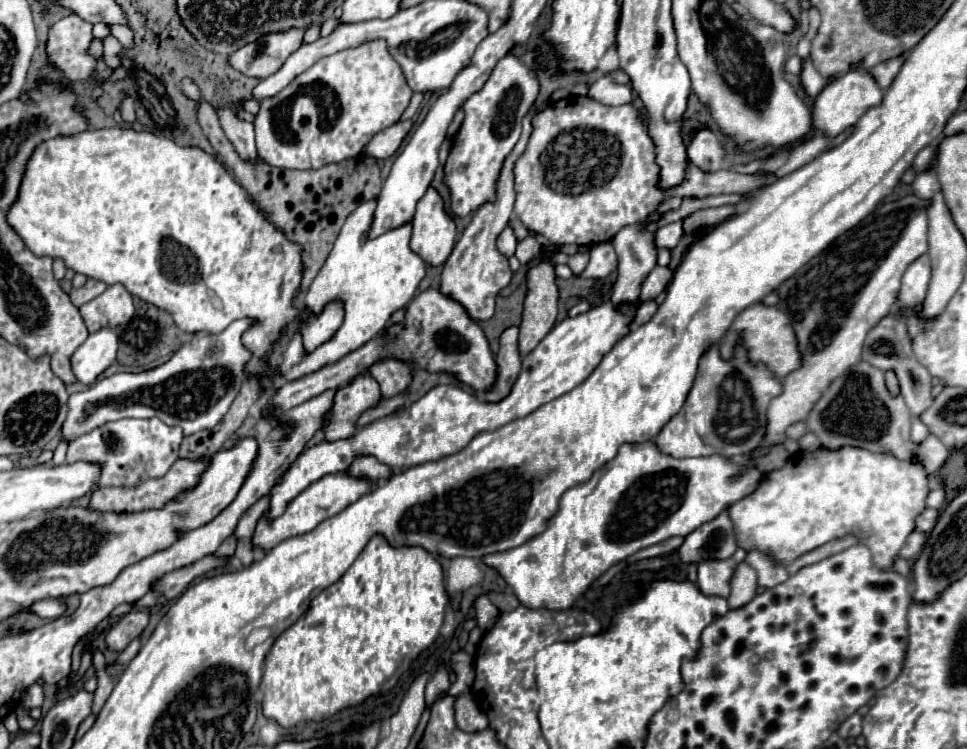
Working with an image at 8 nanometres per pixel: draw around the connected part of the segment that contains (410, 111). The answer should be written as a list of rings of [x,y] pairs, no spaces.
[[[422,92],[413,93],[409,106],[407,107],[406,111],[403,113],[402,118],[406,120],[412,119],[418,113],[423,98],[424,98],[424,93]]]

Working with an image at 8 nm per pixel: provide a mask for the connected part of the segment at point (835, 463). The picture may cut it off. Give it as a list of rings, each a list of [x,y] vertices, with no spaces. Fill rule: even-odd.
[[[842,447],[838,451],[816,449],[814,453],[792,455],[782,469],[770,471],[760,481],[758,489],[736,501],[730,507],[730,519],[736,529],[738,545],[744,549],[760,549],[776,557],[782,565],[792,563],[796,557],[832,541],[854,533],[870,547],[874,563],[882,569],[892,567],[892,559],[898,555],[906,537],[914,529],[914,519],[924,511],[924,499],[928,495],[928,475],[922,465],[898,461],[892,455],[870,453],[858,447]]]

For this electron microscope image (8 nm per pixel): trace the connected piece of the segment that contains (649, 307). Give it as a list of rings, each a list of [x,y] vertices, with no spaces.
[[[648,301],[648,303],[642,303],[638,309],[636,309],[636,317],[634,317],[634,327],[640,327],[644,325],[646,321],[652,319],[652,315],[656,313],[656,303],[654,301]]]

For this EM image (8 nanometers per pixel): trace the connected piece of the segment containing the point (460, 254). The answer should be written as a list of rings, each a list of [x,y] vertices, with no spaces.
[[[532,109],[526,115],[526,119],[522,121],[520,141],[516,143],[514,151],[504,161],[504,167],[500,171],[500,179],[498,179],[498,187],[496,187],[496,203],[486,203],[474,213],[470,225],[464,229],[460,241],[456,243],[448,261],[444,263],[444,269],[440,275],[440,293],[454,299],[456,303],[460,303],[466,309],[468,317],[474,321],[488,321],[494,315],[494,299],[496,299],[498,291],[504,289],[512,279],[508,259],[496,249],[496,237],[514,217],[514,197],[516,197],[514,163],[518,161],[520,153],[524,153],[524,149],[526,149],[526,143],[532,135],[532,117],[536,113],[538,113],[538,109]]]

